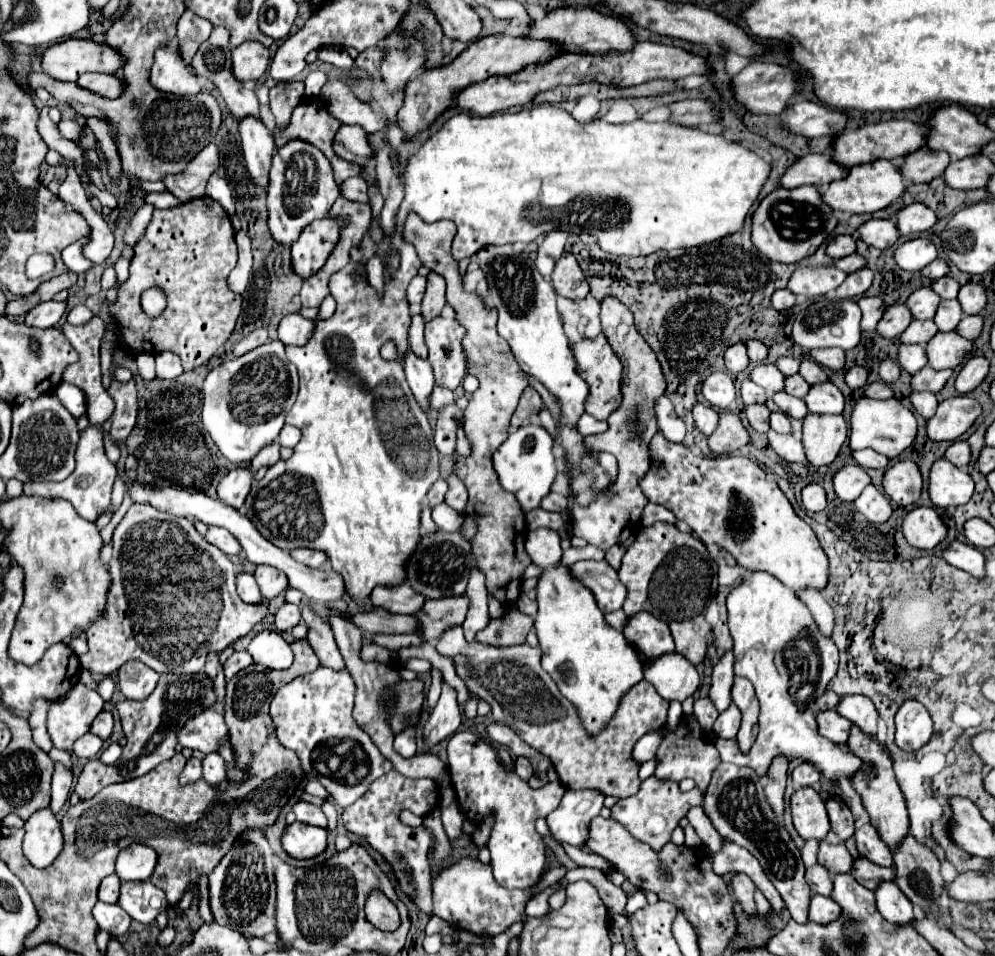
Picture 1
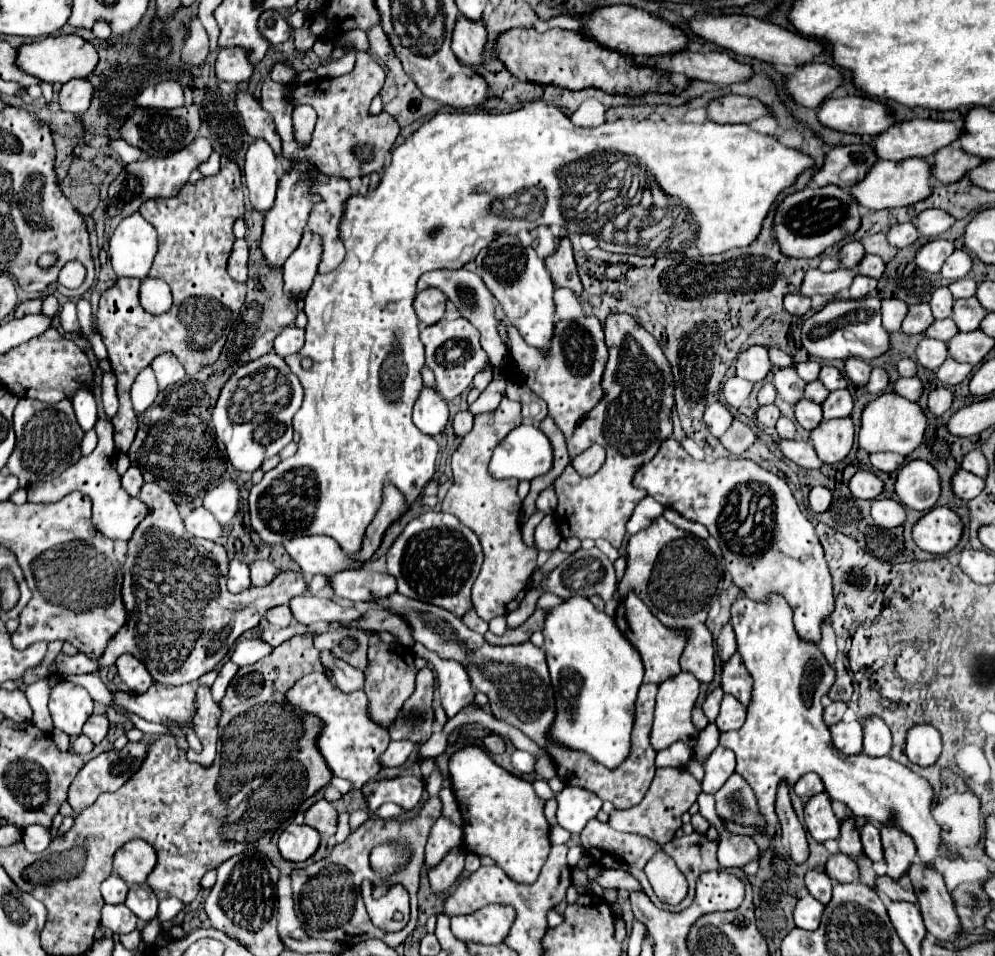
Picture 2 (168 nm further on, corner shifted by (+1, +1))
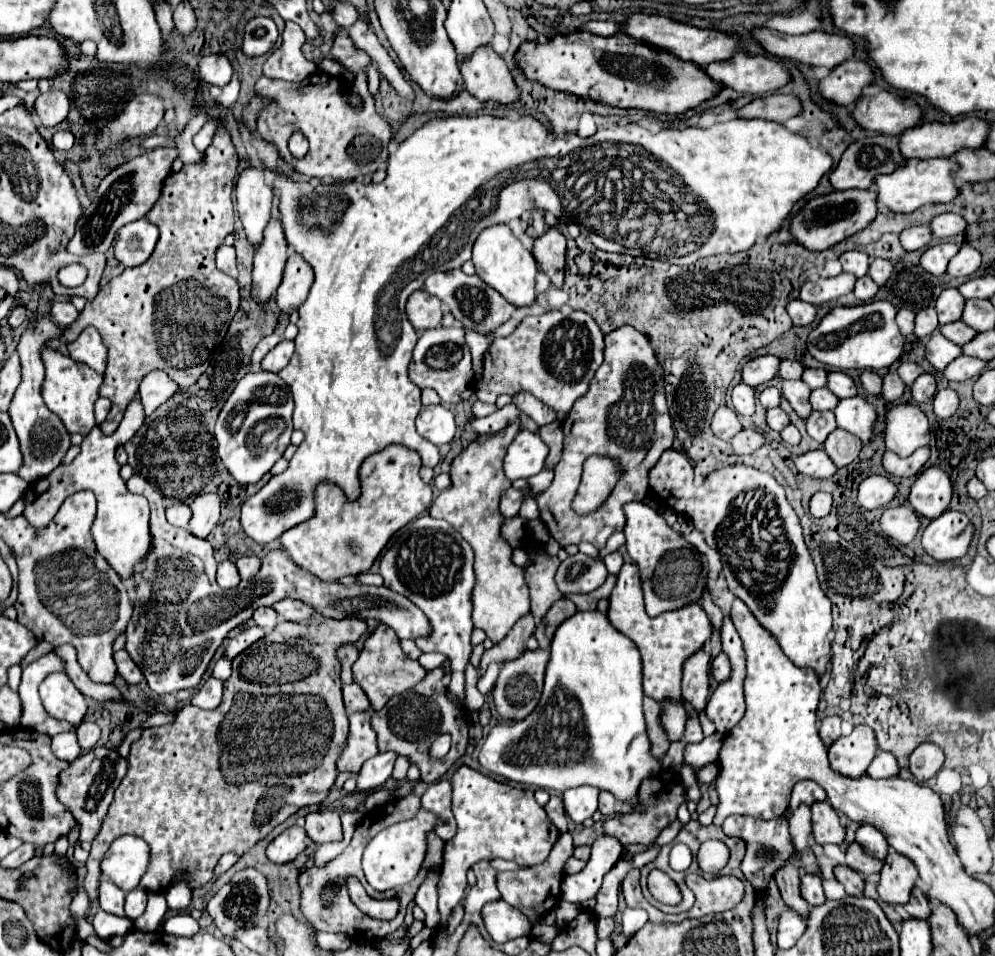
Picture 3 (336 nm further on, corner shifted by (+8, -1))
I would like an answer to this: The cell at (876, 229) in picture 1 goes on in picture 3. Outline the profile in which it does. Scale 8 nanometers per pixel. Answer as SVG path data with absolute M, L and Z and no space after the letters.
M912 226L900 234L900 242L906 250L920 250L932 242L930 226Z

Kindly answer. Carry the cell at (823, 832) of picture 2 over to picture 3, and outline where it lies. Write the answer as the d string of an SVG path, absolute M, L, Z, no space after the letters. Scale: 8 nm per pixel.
M828 800L812 806L812 828L818 844L842 844L846 830Z

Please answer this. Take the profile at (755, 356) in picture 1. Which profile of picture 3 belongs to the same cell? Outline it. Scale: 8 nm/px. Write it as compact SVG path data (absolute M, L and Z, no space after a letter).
M782 360L780 366L780 378L784 380L800 380L804 372L804 366L800 362L792 362L792 360Z

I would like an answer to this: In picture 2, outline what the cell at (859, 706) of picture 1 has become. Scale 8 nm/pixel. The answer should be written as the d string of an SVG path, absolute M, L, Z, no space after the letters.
M879 716L863 720L863 752L869 756L887 756L891 750L889 726Z

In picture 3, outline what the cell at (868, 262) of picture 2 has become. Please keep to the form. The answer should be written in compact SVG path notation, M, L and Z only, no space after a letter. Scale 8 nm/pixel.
M876 258L876 260L870 264L868 276L872 276L872 278L874 278L874 282L876 282L878 286L884 286L884 284L886 284L886 280L890 278L892 270L894 270L894 264L892 264L890 260Z

